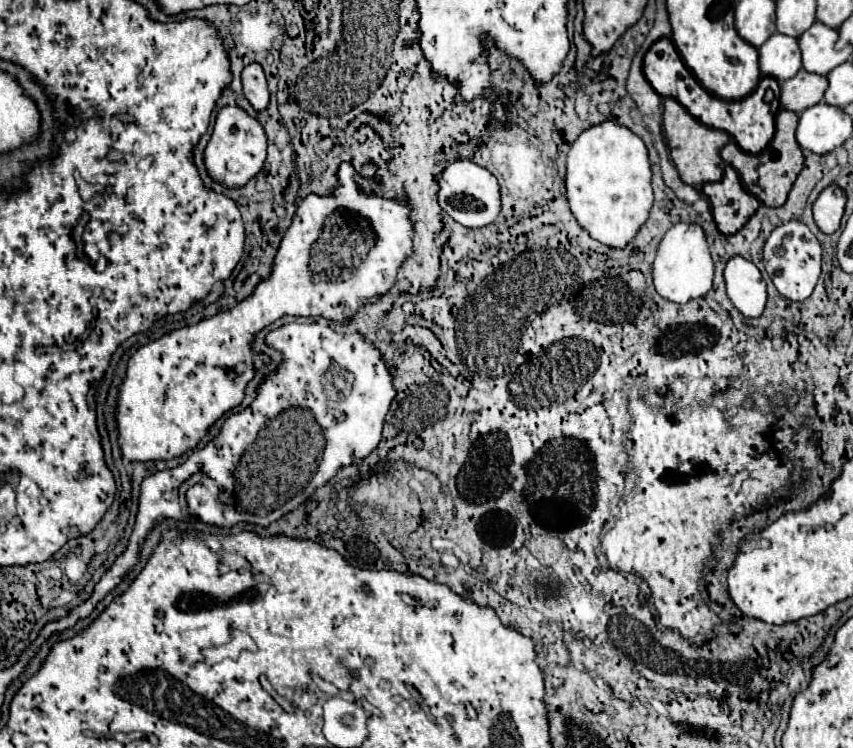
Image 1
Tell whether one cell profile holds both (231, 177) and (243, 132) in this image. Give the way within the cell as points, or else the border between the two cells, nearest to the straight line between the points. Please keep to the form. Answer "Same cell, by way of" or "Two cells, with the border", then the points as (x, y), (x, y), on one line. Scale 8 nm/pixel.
Same cell, by way of (240, 178), (244, 159)

